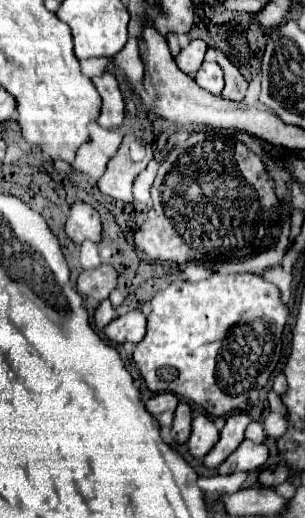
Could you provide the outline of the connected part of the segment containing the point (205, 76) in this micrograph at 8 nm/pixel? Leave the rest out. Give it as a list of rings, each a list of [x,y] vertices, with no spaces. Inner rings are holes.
[[[209,59],[201,65],[201,69],[195,73],[195,81],[199,87],[203,87],[205,91],[219,95],[223,91],[225,85],[225,77],[223,77],[223,69],[219,67],[217,61]]]

